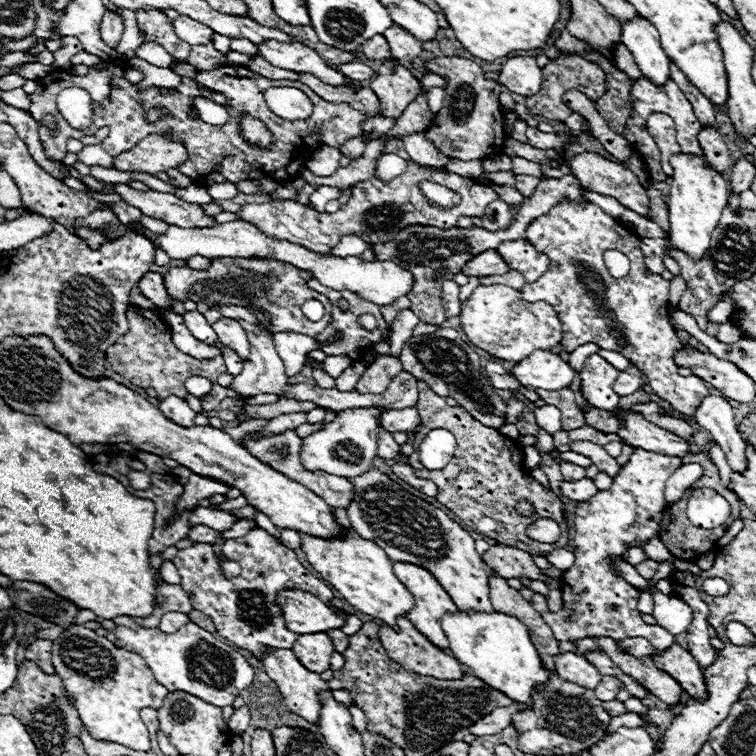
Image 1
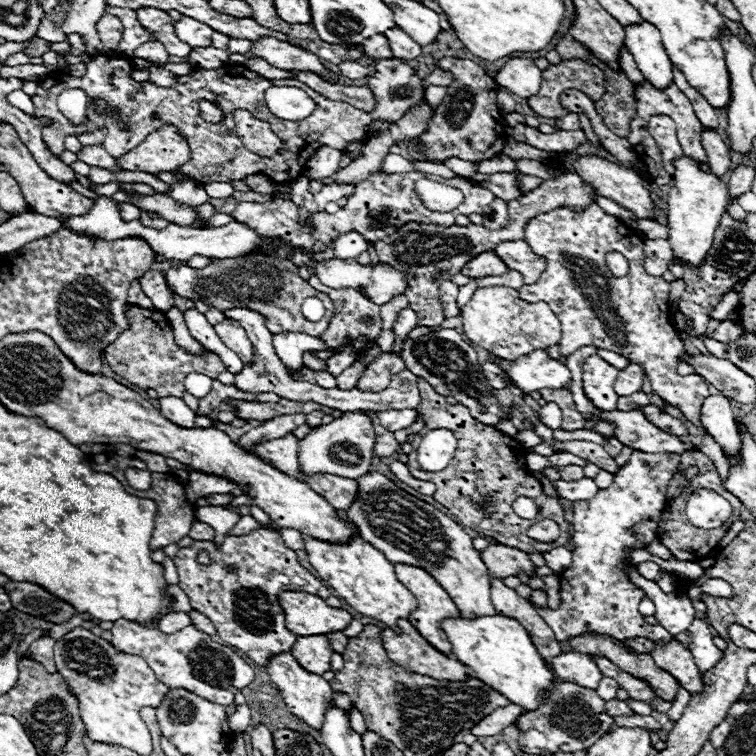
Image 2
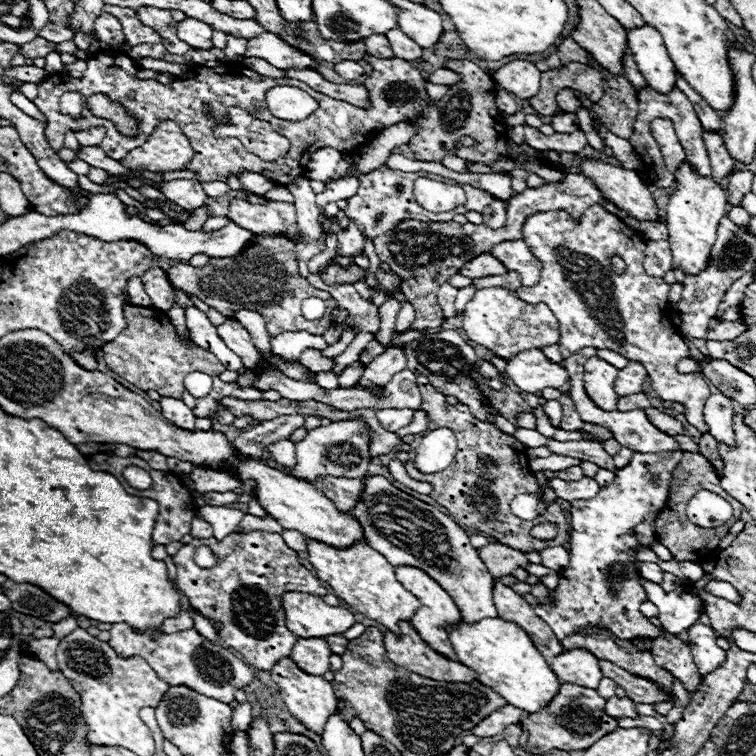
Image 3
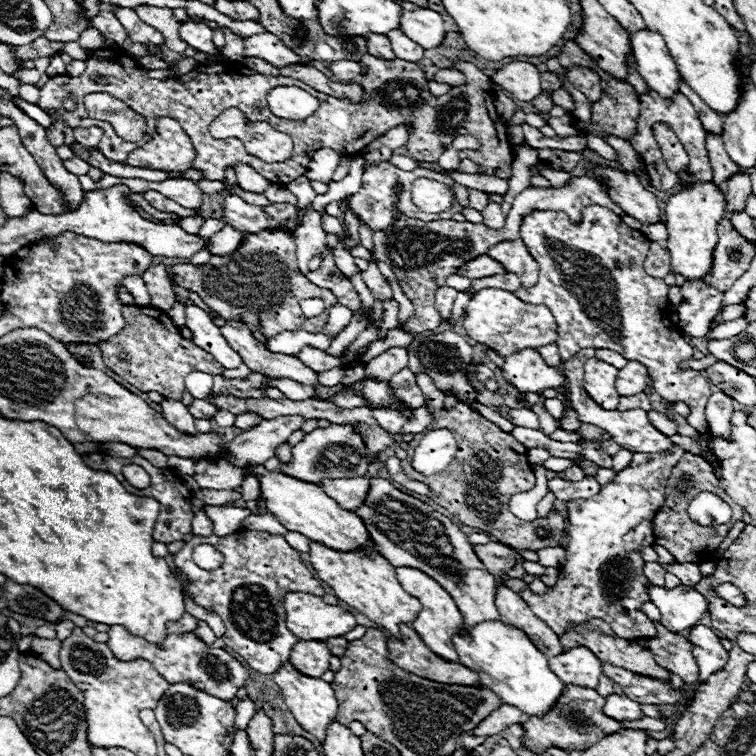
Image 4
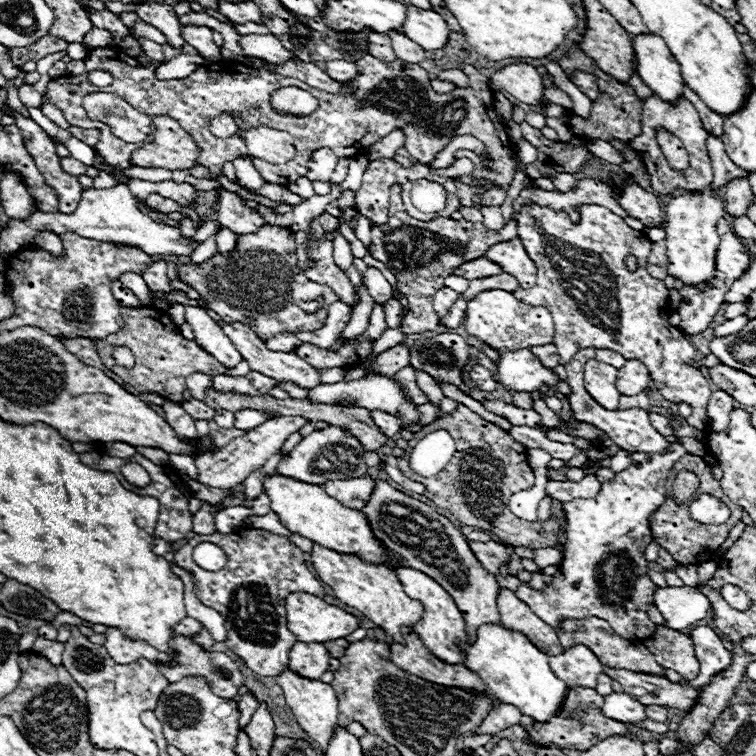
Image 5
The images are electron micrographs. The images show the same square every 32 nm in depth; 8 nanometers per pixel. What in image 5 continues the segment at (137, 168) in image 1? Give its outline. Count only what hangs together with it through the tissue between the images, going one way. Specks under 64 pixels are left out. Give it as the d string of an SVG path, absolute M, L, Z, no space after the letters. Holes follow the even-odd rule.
M156 116L152 142L132 152L132 164L140 168L188 170L194 168L200 148L194 138L172 118Z

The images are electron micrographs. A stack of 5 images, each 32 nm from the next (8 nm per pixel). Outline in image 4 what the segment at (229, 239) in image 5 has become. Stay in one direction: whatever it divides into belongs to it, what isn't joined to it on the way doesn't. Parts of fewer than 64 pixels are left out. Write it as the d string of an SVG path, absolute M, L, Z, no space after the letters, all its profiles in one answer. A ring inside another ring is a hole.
M224 226L220 232L216 232L210 240L212 240L212 254L214 256L226 256L230 252L236 252L238 244L242 242L246 234L236 232L232 226Z

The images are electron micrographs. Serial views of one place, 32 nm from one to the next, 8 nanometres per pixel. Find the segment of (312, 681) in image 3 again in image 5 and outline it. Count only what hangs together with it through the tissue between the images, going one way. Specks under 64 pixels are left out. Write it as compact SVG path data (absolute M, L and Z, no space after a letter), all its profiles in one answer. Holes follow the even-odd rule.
M286 670L284 674L276 676L276 682L282 686L286 702L292 708L300 728L304 728L304 732L318 744L318 750L322 754L326 754L326 746L332 740L332 736L336 734L334 726L338 724L338 698L336 698L334 688L320 680L304 680L298 674L294 674L292 670Z

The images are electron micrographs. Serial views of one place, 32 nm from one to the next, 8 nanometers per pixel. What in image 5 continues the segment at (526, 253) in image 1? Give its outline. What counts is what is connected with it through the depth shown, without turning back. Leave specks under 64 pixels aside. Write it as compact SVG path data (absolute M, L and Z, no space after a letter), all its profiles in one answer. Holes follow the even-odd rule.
M518 238L508 240L504 244L494 244L492 248L488 248L488 252L484 256L488 260L492 260L494 264L500 264L502 272L516 276L520 288L532 288L536 284L536 266L528 258L528 254Z

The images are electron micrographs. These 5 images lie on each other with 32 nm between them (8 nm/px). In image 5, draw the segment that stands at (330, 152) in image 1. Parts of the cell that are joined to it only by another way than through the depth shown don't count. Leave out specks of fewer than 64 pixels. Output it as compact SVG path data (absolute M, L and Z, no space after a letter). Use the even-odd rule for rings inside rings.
M318 148L312 152L312 158L308 162L308 180L320 180L320 182L330 182L330 176L334 172L334 166L338 162L338 156L330 148Z

